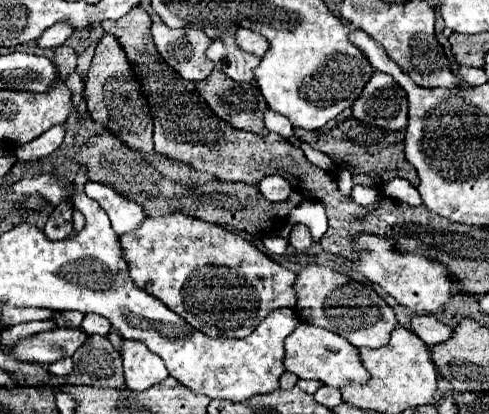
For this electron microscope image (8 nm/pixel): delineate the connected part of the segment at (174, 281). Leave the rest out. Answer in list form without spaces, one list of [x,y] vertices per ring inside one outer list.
[[[170,214],[152,218],[148,216],[138,230],[120,236],[122,256],[128,264],[128,274],[136,286],[146,290],[150,296],[164,302],[172,312],[192,324],[196,330],[216,338],[246,338],[252,330],[276,308],[294,308],[296,296],[292,284],[296,274],[288,268],[276,264],[266,254],[262,254],[254,244],[242,236],[228,232],[226,228],[184,214]]]

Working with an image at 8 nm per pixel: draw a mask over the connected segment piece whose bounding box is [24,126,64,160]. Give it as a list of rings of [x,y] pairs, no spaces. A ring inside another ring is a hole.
[[[54,126],[40,138],[28,142],[24,148],[36,148],[36,160],[40,160],[44,156],[50,156],[60,146],[62,138],[64,138],[64,126]]]

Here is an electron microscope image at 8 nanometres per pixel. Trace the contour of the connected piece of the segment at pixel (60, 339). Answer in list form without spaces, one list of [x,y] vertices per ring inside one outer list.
[[[54,328],[34,338],[26,338],[26,342],[18,342],[8,356],[20,362],[50,366],[60,358],[70,358],[86,338],[88,336],[82,334],[80,328]]]

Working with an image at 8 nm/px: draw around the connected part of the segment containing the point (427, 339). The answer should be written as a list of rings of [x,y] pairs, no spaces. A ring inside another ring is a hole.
[[[416,316],[410,322],[410,330],[428,346],[434,346],[438,342],[444,342],[450,338],[452,328],[436,320],[434,316]]]

